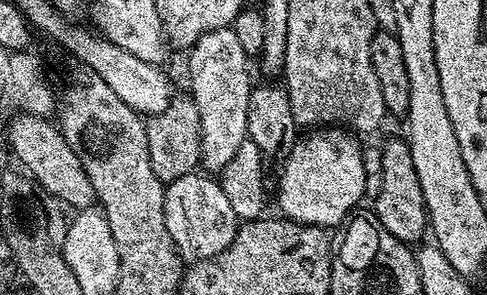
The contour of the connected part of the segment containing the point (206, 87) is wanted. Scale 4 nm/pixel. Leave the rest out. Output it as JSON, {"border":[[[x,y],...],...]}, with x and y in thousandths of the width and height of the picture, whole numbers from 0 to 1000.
{"border":[[[474,88],[415,115],[384,190],[386,258],[394,268],[390,322],[411,390],[411,549],[421,586],[448,590],[509,458],[513,319],[522,295],[509,247],[513,193],[497,169]]]}

